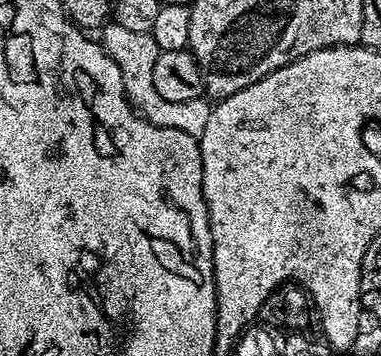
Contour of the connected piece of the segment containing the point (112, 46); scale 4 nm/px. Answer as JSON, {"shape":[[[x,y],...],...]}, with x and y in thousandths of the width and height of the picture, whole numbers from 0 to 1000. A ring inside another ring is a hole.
{"shape":[[[289,62],[262,81],[260,121],[297,166],[302,185],[312,185],[333,275],[375,334],[394,337],[407,354],[480,365],[480,376],[501,376],[520,388],[533,376],[533,365],[543,365],[543,340],[559,317],[559,292],[546,278],[446,287],[441,275],[428,275],[428,264],[417,264],[417,253],[407,253],[407,174],[425,140],[396,90],[333,84],[333,73]]]}

